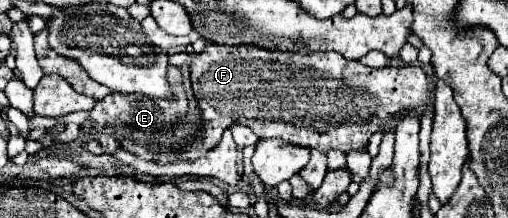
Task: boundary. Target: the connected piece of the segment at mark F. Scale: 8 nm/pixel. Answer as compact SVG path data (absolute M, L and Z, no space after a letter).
M207 44L203 52L195 54L191 60L191 82L195 98L203 112L203 134L183 150L185 160L197 160L207 150L211 150L225 128L239 122L249 126L261 140L281 138L285 142L317 148L327 152L331 148L351 152L367 150L369 138L393 122L393 118L411 108L425 108L429 104L431 92L427 76L419 66L385 66L381 70L367 68L361 62L347 60L335 52L315 52L315 54L295 54L281 50L263 50L259 46L223 46Z

